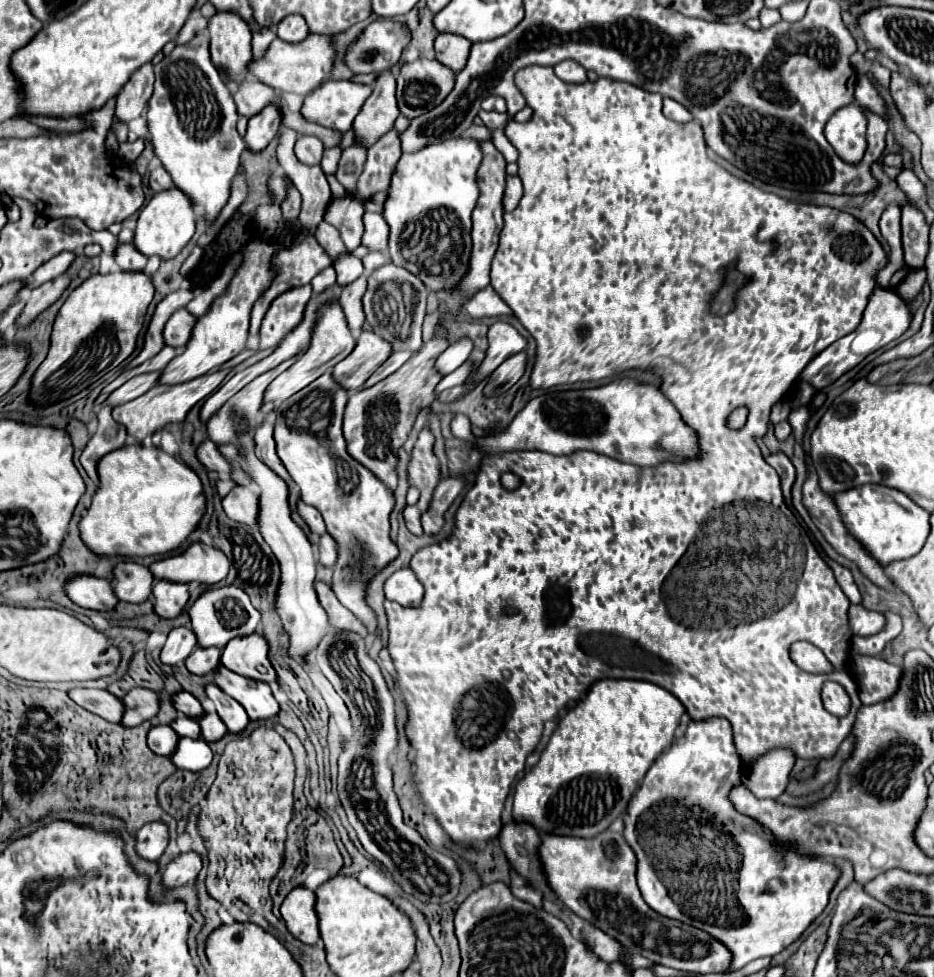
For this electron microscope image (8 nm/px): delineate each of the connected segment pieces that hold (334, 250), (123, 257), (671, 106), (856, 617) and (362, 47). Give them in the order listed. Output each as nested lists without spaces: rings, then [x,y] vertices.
[[[321,221],[319,227],[315,229],[315,239],[319,241],[319,245],[331,255],[339,255],[341,251],[345,251],[345,245],[341,243],[341,237],[339,237],[339,231],[335,227],[329,227],[329,223]]]
[[[117,243],[115,247],[115,263],[123,271],[143,271],[145,269],[145,255],[141,255],[133,243]]]
[[[669,97],[663,99],[663,115],[673,119],[673,121],[691,121],[693,119],[691,113],[681,103],[677,103],[677,101],[669,99]]]
[[[863,605],[849,607],[849,627],[855,635],[873,635],[883,629],[885,617],[875,611],[867,611]]]
[[[377,19],[347,47],[343,63],[355,73],[381,73],[391,69],[409,43],[409,29],[393,19]]]

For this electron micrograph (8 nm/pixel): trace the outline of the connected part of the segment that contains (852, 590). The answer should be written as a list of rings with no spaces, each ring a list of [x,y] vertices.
[[[831,563],[829,567],[833,569],[835,579],[837,579],[839,587],[843,589],[843,593],[849,597],[849,601],[851,601],[851,603],[861,603],[861,593],[859,593],[859,589],[857,589],[857,585],[855,585],[849,569],[843,567],[843,565],[839,565],[839,563]]]

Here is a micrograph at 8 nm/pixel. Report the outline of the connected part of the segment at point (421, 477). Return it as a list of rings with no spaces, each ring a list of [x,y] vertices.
[[[425,427],[419,433],[419,441],[413,447],[411,453],[411,463],[409,463],[409,483],[415,485],[421,491],[421,497],[415,505],[407,505],[403,511],[403,519],[407,529],[413,535],[421,535],[421,513],[425,513],[429,509],[431,503],[431,495],[435,491],[435,487],[441,481],[441,465],[439,459],[433,453],[433,443],[435,437],[431,433],[429,427]]]

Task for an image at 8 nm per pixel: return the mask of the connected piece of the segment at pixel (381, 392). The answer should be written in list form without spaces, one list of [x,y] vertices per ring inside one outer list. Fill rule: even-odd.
[[[439,323],[435,327],[433,339],[427,341],[419,351],[415,351],[405,365],[401,365],[395,373],[391,373],[387,379],[379,381],[377,385],[367,389],[363,387],[351,393],[349,403],[345,407],[343,435],[349,453],[361,465],[369,467],[369,471],[373,471],[383,483],[387,483],[391,491],[395,491],[397,487],[397,469],[395,469],[397,451],[409,439],[409,433],[413,429],[419,411],[435,401],[433,389],[443,378],[443,375],[435,369],[435,359],[445,351],[445,347],[449,347],[447,329]]]

